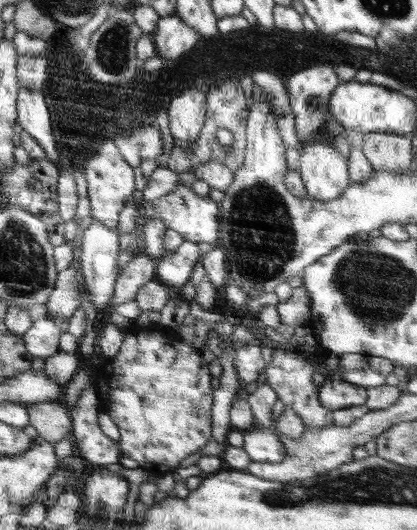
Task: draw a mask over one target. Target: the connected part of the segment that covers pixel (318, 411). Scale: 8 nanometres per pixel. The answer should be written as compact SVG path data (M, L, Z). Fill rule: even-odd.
M287 348L274 349L272 359L265 368L267 384L274 389L277 398L282 401L284 406L292 407L292 410L305 423L306 429L328 427L329 425L348 427L354 421L369 413L368 405L364 404L336 409L336 411L330 411L330 409L322 407L319 400L319 388L312 379L312 374L317 365L311 359L308 351L288 350Z

